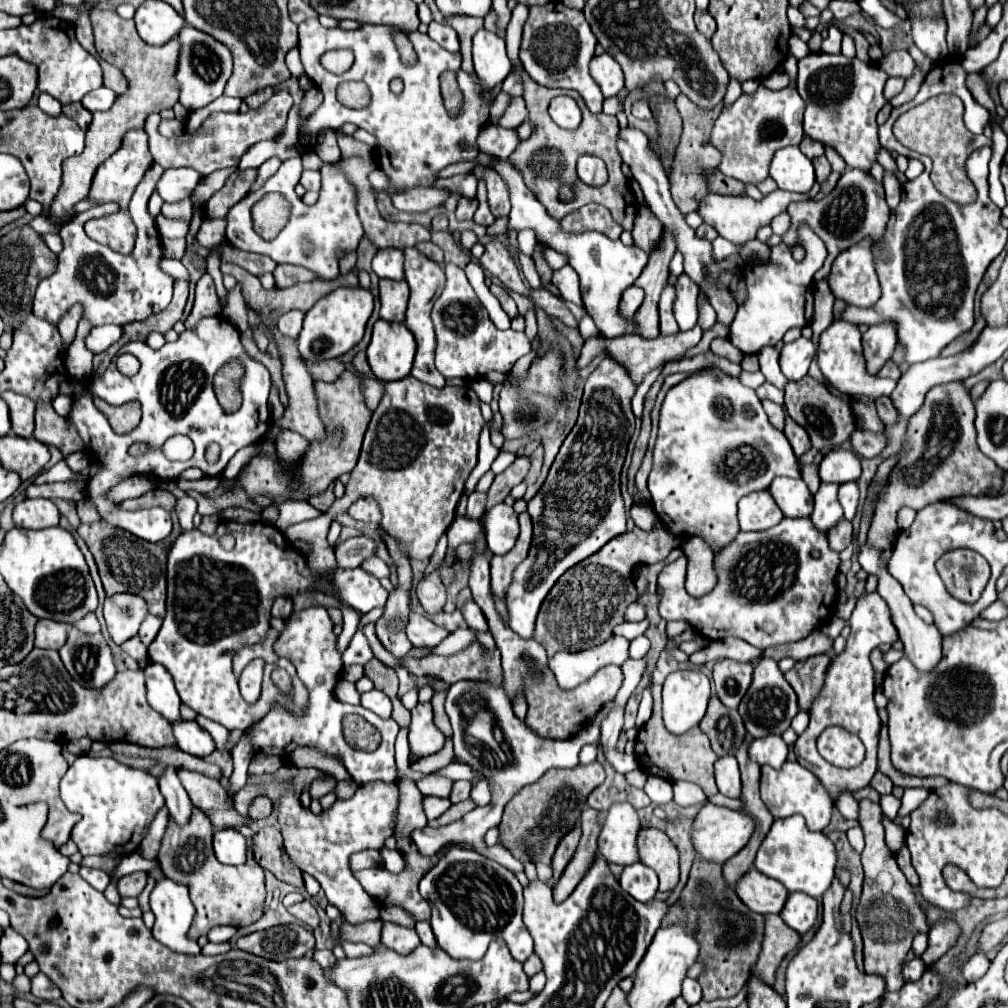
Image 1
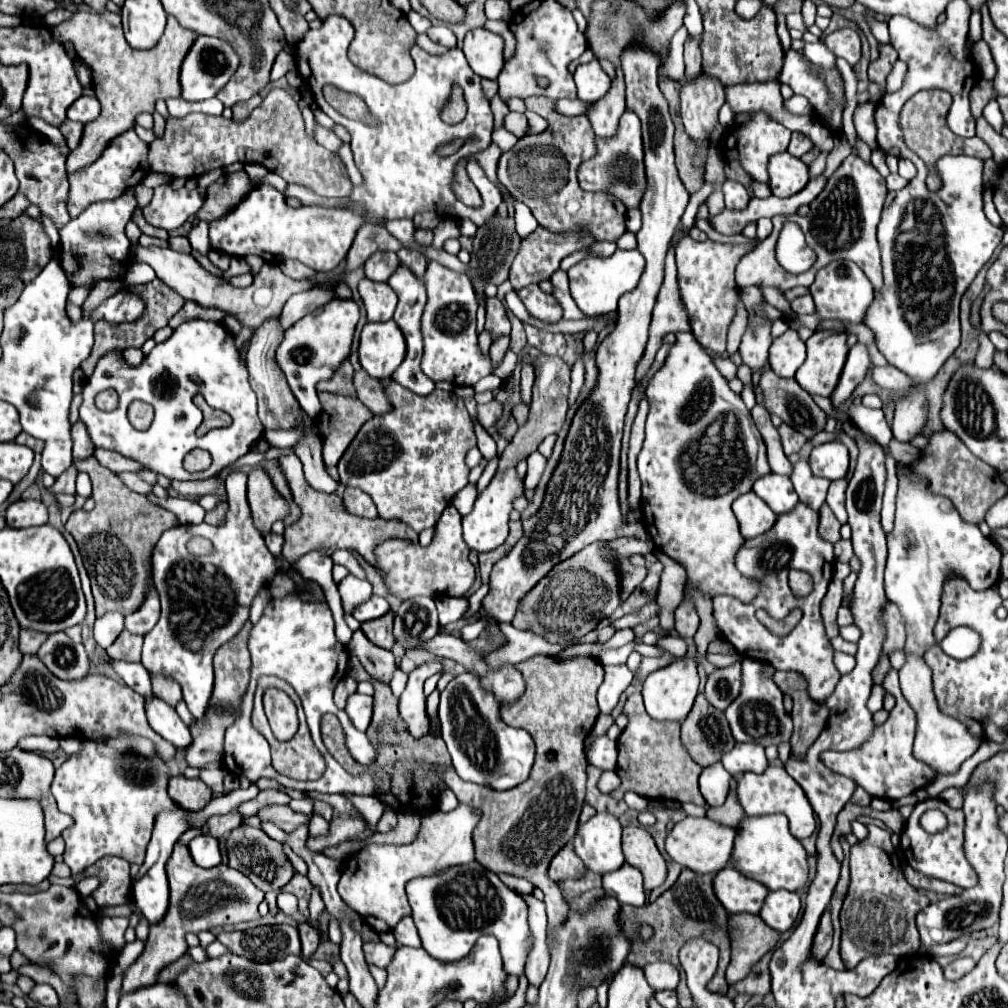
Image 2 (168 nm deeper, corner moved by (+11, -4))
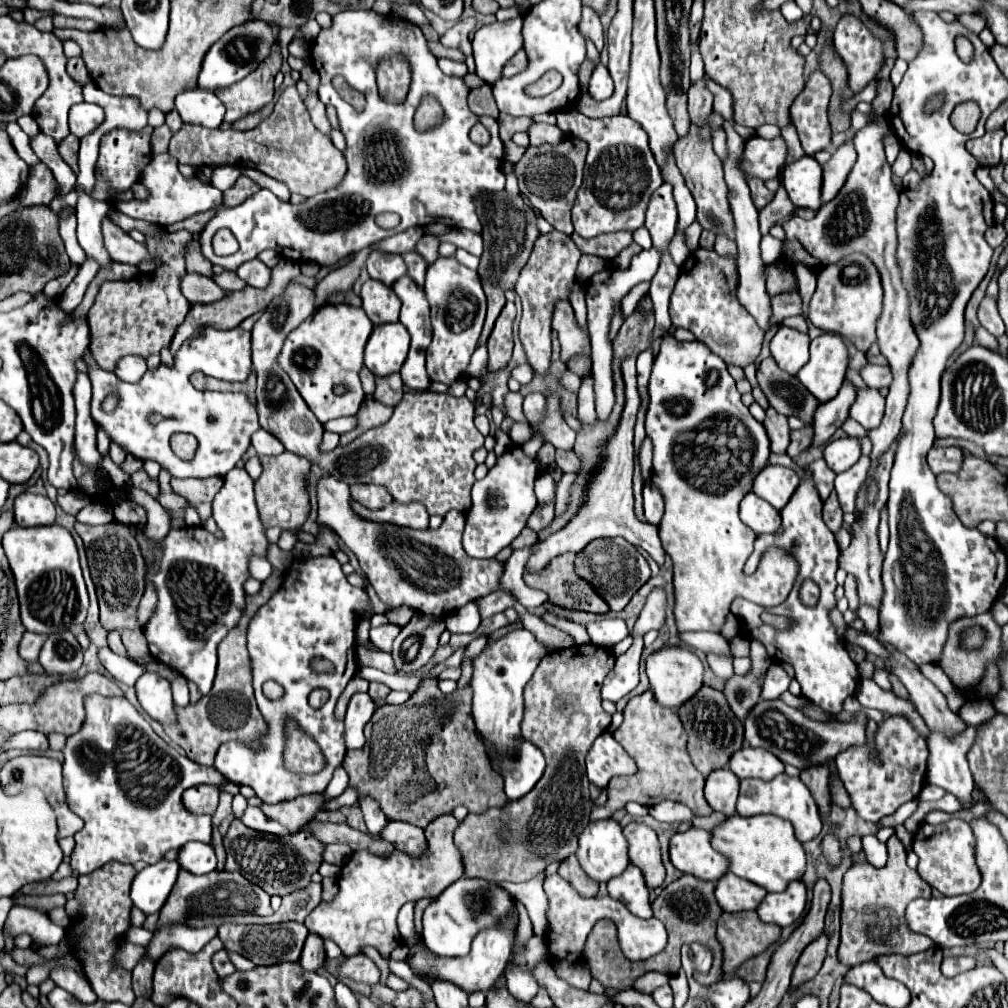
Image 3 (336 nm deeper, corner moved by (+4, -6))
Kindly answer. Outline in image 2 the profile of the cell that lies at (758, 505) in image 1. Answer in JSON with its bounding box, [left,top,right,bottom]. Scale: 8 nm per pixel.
[732,492,776,538]

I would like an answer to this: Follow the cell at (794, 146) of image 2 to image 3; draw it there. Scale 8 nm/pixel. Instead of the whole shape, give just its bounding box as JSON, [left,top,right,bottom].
[791,70,831,156]

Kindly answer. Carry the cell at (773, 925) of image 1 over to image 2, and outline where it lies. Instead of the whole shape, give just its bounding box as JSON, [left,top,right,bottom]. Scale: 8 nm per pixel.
[726,914,780,984]

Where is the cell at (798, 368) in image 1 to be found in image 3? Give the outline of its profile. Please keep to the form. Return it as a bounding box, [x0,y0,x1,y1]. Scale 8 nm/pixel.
[771,324,809,374]

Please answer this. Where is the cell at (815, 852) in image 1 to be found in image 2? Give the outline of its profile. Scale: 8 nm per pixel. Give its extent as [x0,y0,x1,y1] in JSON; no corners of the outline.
[732,814,808,892]

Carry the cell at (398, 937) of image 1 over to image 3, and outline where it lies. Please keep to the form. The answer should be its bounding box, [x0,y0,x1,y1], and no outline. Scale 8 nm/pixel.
[339,954,379,986]

